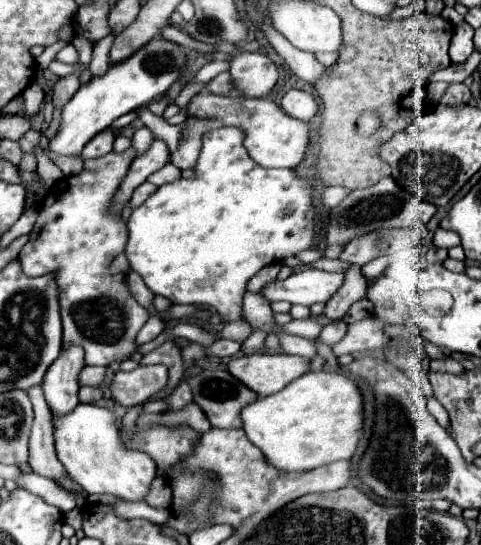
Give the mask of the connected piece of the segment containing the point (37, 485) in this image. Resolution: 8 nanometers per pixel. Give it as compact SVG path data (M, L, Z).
M34 471L20 473L18 479L16 479L16 485L22 487L22 489L28 489L34 495L42 497L46 503L52 503L52 505L60 507L62 513L72 511L76 507L76 497L70 491L58 487L56 481L46 479L42 475L34 473Z

